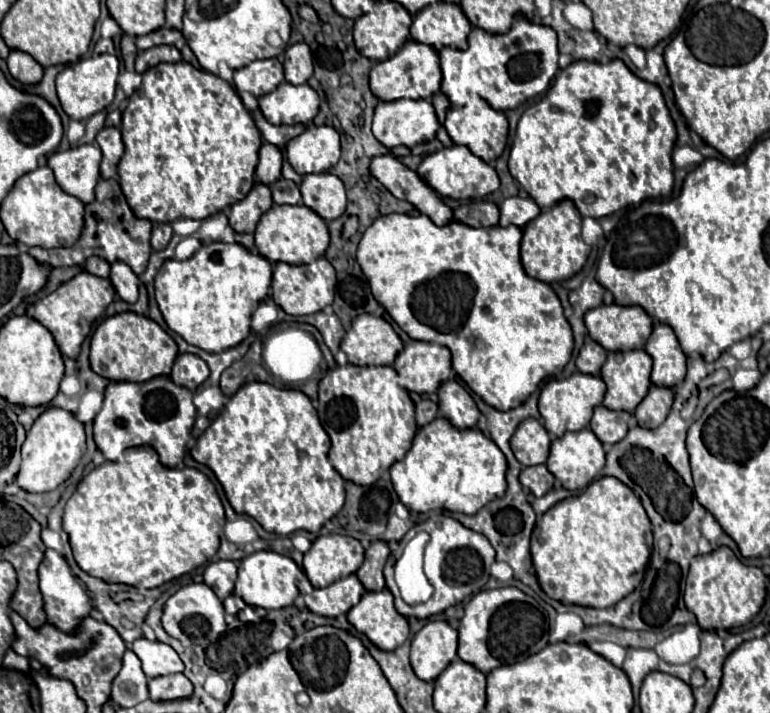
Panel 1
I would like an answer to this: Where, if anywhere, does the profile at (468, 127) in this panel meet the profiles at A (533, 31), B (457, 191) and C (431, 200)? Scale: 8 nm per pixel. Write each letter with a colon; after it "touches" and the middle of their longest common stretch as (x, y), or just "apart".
A: touches (483, 100)
B: touches (473, 153)
C: apart

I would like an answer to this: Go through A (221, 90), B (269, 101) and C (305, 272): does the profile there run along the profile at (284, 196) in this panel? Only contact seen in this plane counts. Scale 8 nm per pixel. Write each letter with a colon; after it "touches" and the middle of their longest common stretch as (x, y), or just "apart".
A: apart
B: apart
C: apart

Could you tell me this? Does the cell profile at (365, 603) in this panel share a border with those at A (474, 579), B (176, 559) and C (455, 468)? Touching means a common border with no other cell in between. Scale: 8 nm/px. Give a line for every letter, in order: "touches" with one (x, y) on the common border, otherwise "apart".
A: touches (395, 605)
B: apart
C: apart

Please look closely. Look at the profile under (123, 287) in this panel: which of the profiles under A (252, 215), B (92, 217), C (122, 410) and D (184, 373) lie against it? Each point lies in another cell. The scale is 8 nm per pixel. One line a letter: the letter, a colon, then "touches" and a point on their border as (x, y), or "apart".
A: apart
B: touches (128, 265)
C: apart
D: apart

